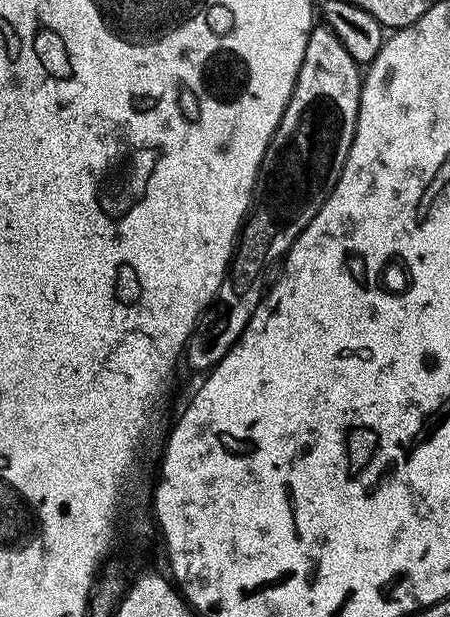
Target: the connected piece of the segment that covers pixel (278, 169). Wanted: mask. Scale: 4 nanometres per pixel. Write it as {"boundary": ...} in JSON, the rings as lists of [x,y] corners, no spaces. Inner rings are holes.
{"boundary":[[[329,26],[315,27],[310,34],[308,50],[304,54],[304,66],[298,75],[296,90],[290,99],[290,106],[278,128],[276,147],[268,160],[269,171],[265,173],[256,196],[256,203],[244,225],[244,235],[230,262],[230,271],[226,273],[224,282],[218,291],[218,297],[206,308],[206,313],[198,319],[198,326],[190,336],[184,353],[184,364],[194,372],[209,374],[214,367],[240,342],[244,330],[248,330],[248,322],[260,310],[262,297],[268,291],[268,284],[262,279],[266,271],[274,263],[285,261],[292,246],[312,226],[316,214],[328,202],[328,198],[336,190],[340,178],[344,174],[344,166],[348,162],[348,154],[352,150],[352,142],[356,138],[358,119],[360,118],[360,102],[362,101],[362,82],[364,72],[360,65],[353,60],[334,30]]]}

